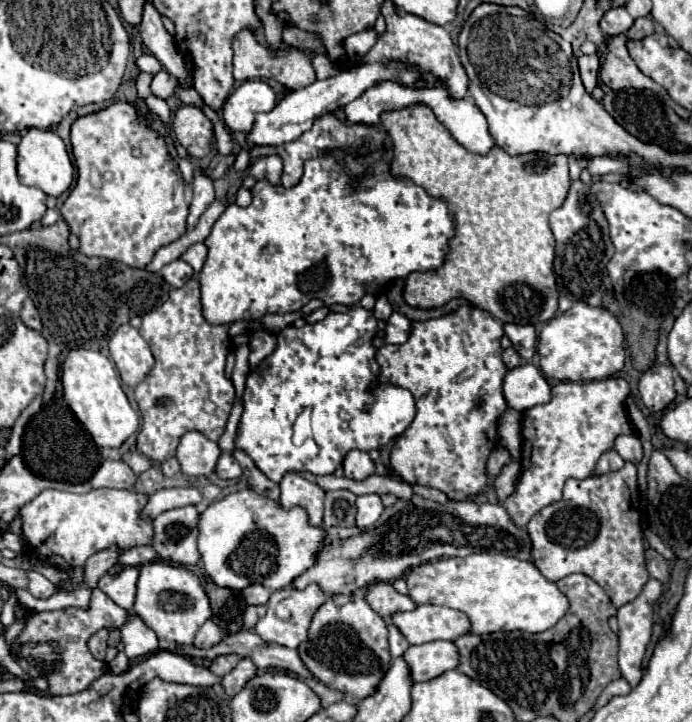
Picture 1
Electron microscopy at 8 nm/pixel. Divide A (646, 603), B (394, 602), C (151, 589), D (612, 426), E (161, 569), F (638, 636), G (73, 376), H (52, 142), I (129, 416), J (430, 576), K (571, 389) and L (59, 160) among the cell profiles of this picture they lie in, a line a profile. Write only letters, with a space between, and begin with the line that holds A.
A F
B
C E
D K
G I
H L
J

